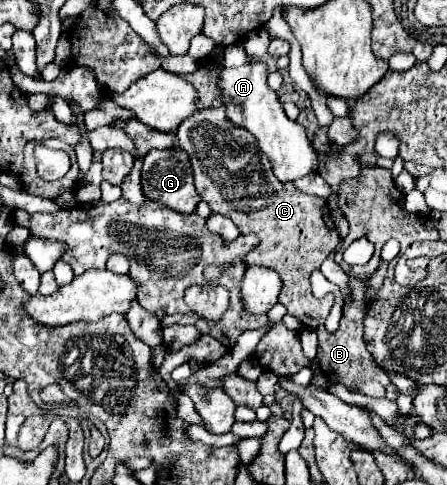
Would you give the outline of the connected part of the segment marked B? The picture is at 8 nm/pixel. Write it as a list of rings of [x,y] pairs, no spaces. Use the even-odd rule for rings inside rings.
[[[381,260],[379,268],[365,280],[351,276],[349,278],[349,290],[351,290],[351,298],[345,300],[343,304],[343,318],[339,322],[337,332],[327,332],[325,328],[317,328],[317,336],[319,336],[319,346],[317,346],[317,358],[319,358],[319,370],[327,376],[327,380],[331,384],[343,384],[347,386],[351,392],[361,392],[365,396],[371,398],[383,398],[385,396],[385,388],[391,384],[389,374],[377,366],[377,362],[373,362],[373,356],[367,350],[365,338],[363,338],[363,318],[369,310],[369,304],[373,300],[373,296],[379,294],[383,280],[387,274],[387,262]]]

